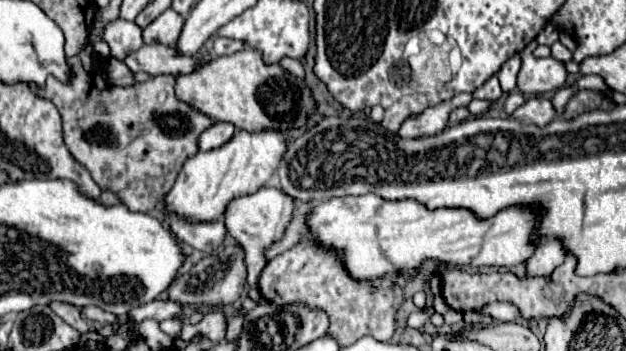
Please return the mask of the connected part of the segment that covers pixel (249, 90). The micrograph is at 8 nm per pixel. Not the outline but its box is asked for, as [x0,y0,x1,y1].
[175,49,317,133]

